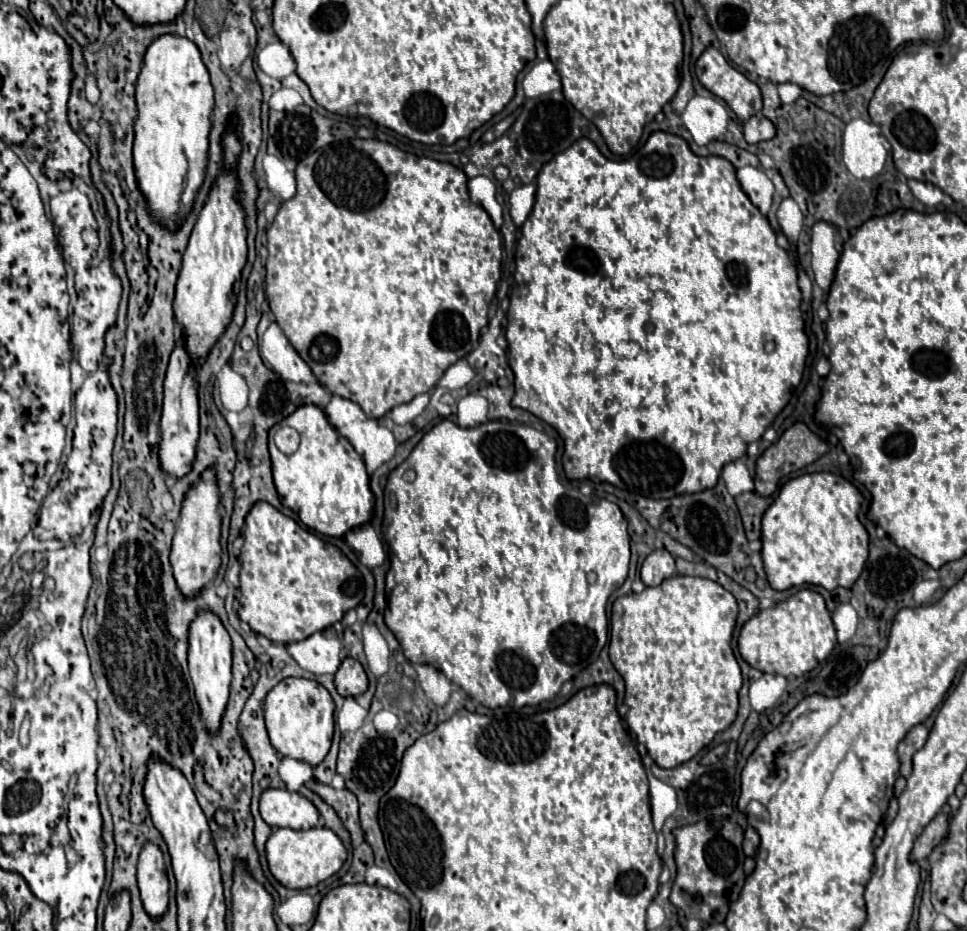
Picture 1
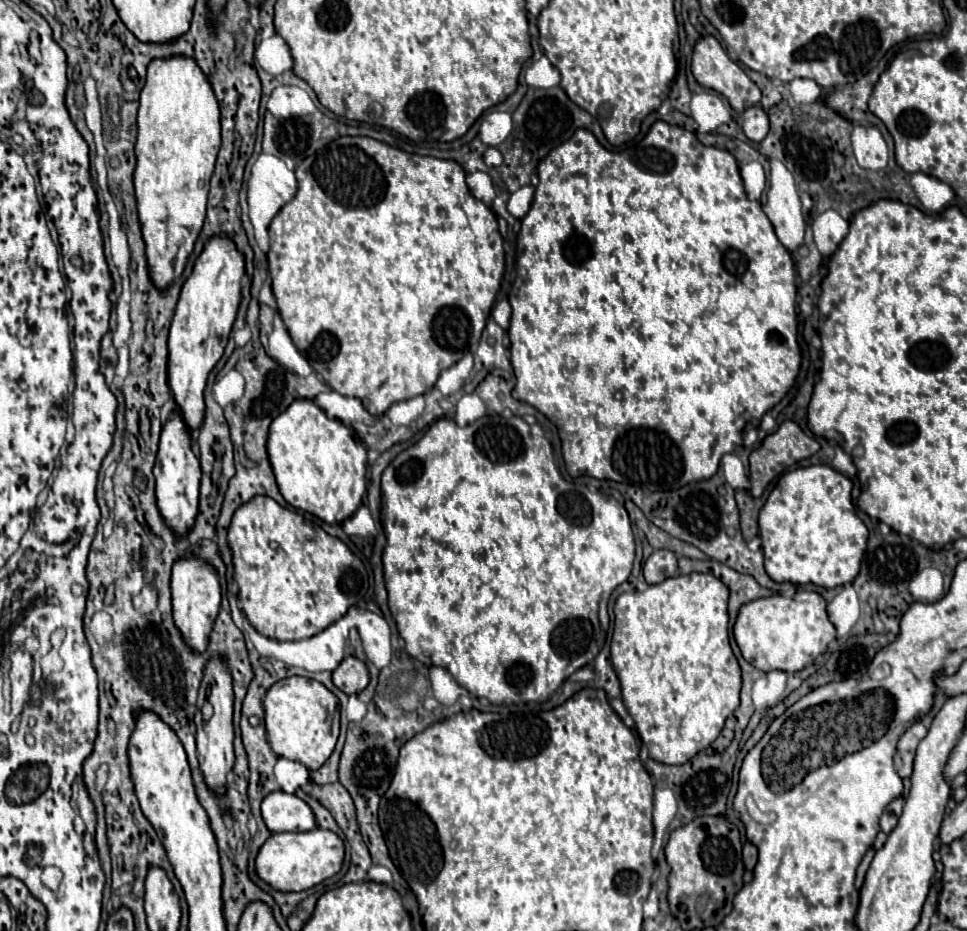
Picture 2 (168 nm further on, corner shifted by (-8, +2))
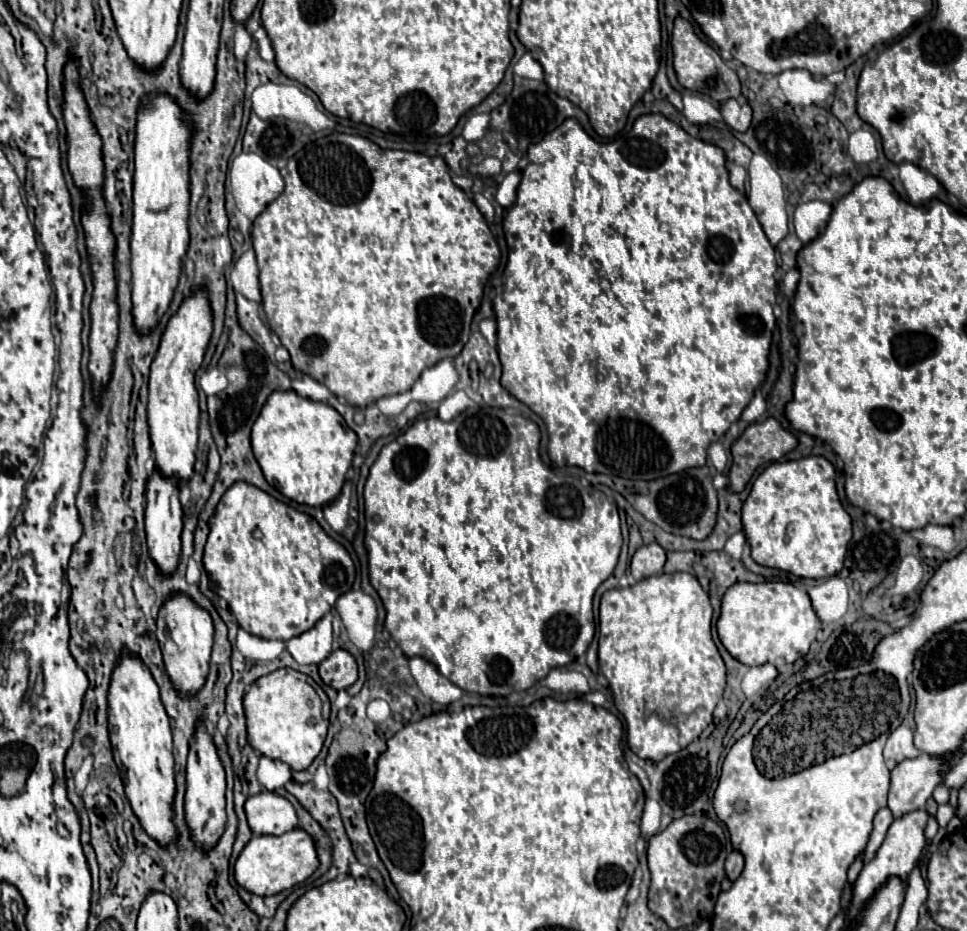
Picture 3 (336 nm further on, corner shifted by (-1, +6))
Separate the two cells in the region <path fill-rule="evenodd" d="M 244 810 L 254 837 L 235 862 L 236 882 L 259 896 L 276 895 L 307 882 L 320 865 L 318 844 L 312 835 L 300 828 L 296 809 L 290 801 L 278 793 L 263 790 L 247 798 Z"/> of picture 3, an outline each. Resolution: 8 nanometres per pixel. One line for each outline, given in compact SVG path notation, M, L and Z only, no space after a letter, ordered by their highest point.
M263 790L252 795L247 798L244 810L254 835L283 835L299 826L295 807L278 793Z
M298 826L283 835L254 835L235 862L236 882L259 896L276 895L303 885L319 868L318 844L307 831Z

